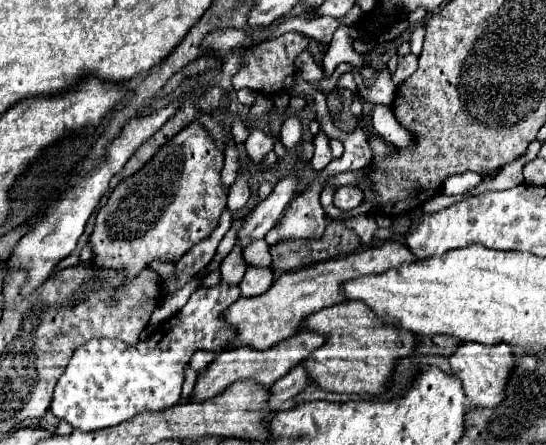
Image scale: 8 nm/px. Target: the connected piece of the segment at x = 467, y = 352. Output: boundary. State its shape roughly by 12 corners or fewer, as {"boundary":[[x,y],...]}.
{"boundary":[[464,342],[450,356],[470,408],[506,398],[516,362],[506,344]]}

